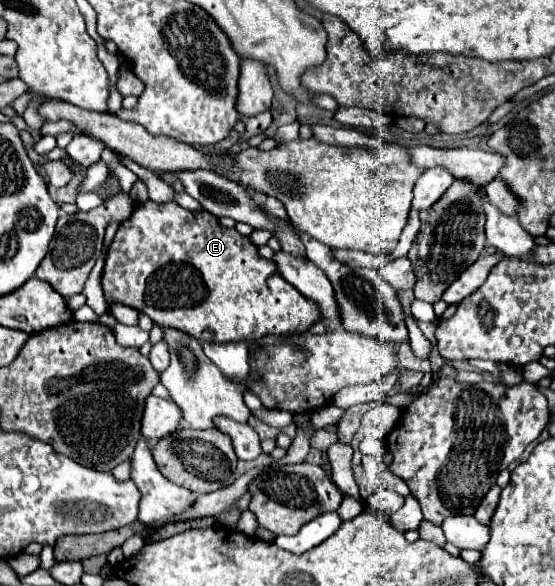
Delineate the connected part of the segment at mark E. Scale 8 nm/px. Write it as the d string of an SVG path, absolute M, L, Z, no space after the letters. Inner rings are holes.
M175 201L135 203L131 217L119 225L113 237L105 257L101 287L107 305L121 303L133 307L149 315L155 325L179 329L201 343L255 341L263 335L305 333L321 319L317 305L287 283L277 265L257 253L249 237L243 237L237 229L223 227L219 219L207 211L189 211Z

